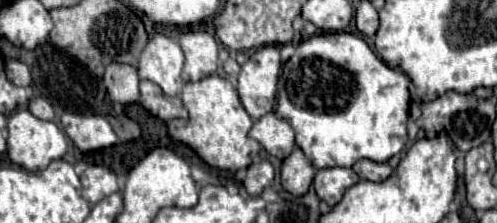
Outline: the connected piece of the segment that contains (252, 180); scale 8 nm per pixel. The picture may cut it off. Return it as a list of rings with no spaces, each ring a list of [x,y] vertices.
[[[257,160],[247,168],[247,176],[243,180],[243,186],[251,196],[259,196],[271,184],[273,184],[273,166],[271,166],[271,162]]]

